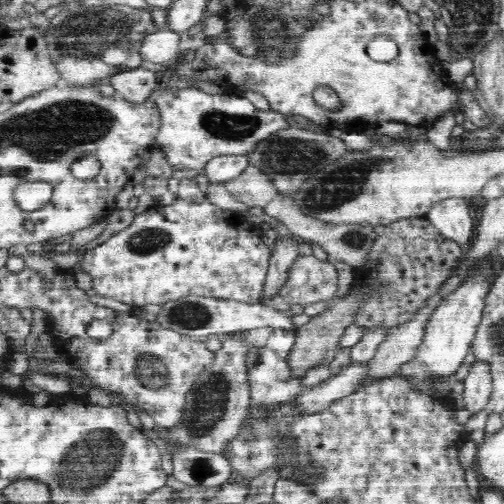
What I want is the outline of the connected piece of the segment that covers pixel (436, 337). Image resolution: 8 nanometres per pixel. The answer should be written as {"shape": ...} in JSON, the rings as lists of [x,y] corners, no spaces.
{"shape":[[[480,264],[478,270],[468,278],[462,279],[460,286],[452,290],[452,294],[446,294],[446,298],[434,308],[432,319],[425,326],[425,336],[421,346],[417,348],[417,354],[411,362],[402,365],[402,374],[410,378],[410,386],[417,393],[422,392],[424,378],[428,376],[452,376],[466,358],[466,352],[472,345],[477,332],[478,323],[481,322],[485,305],[485,298],[489,293],[492,282],[492,264]]]}

